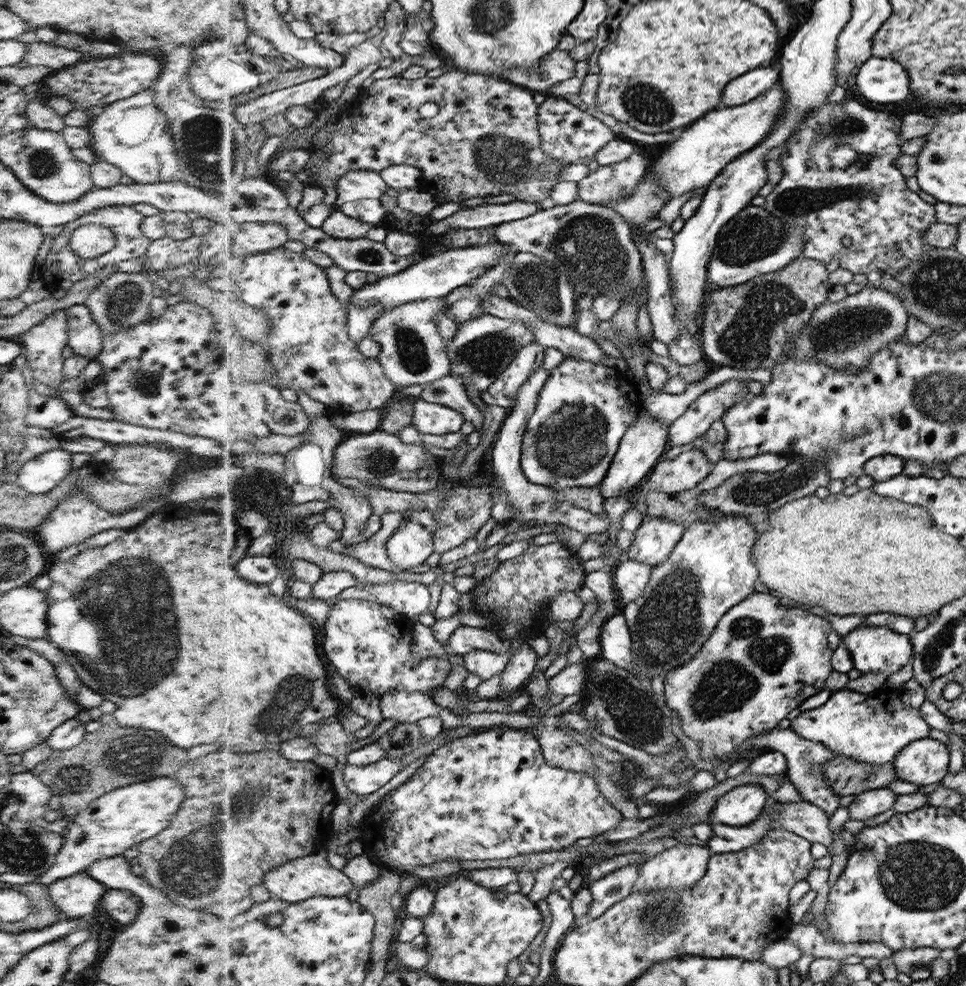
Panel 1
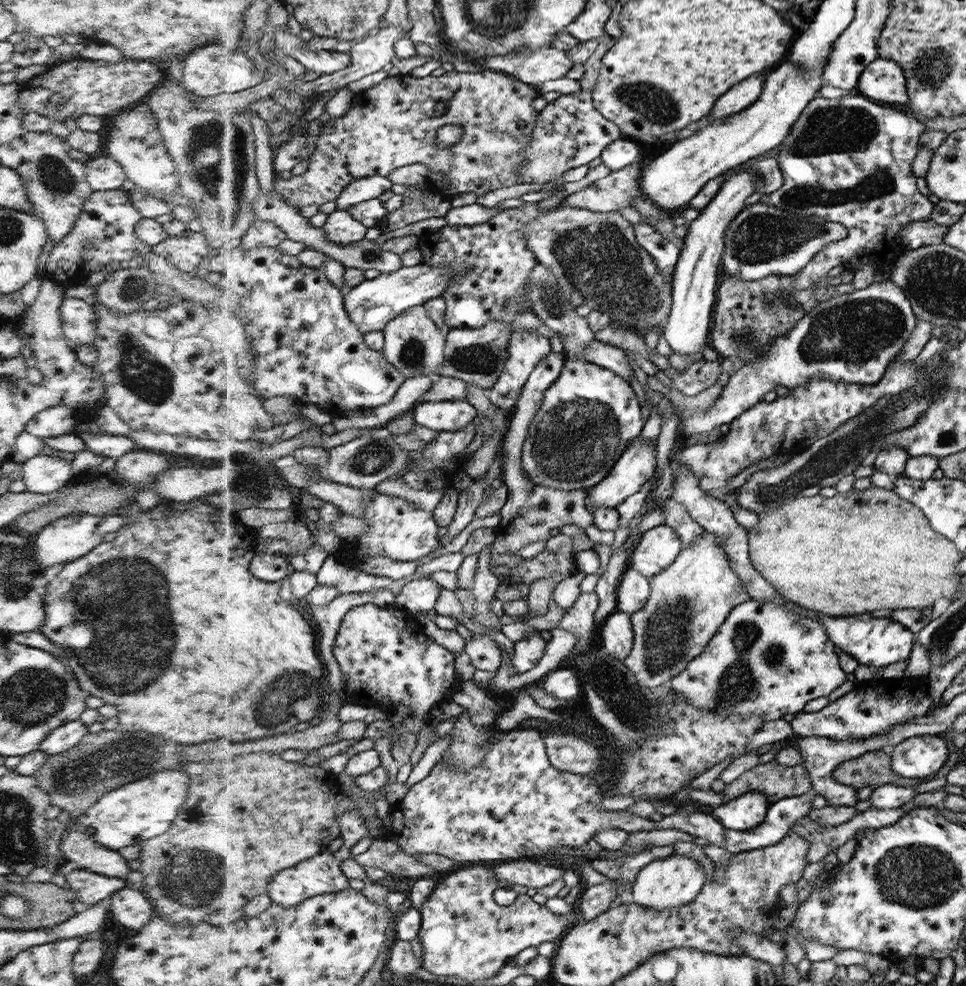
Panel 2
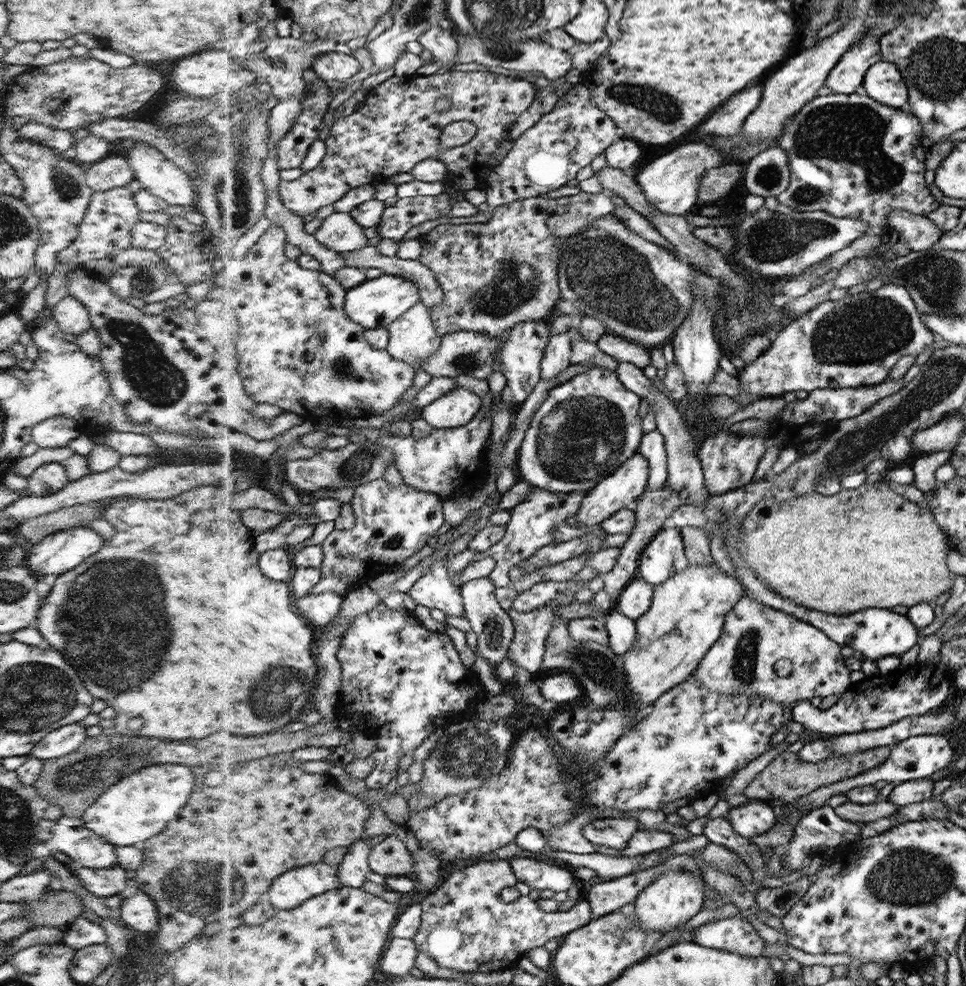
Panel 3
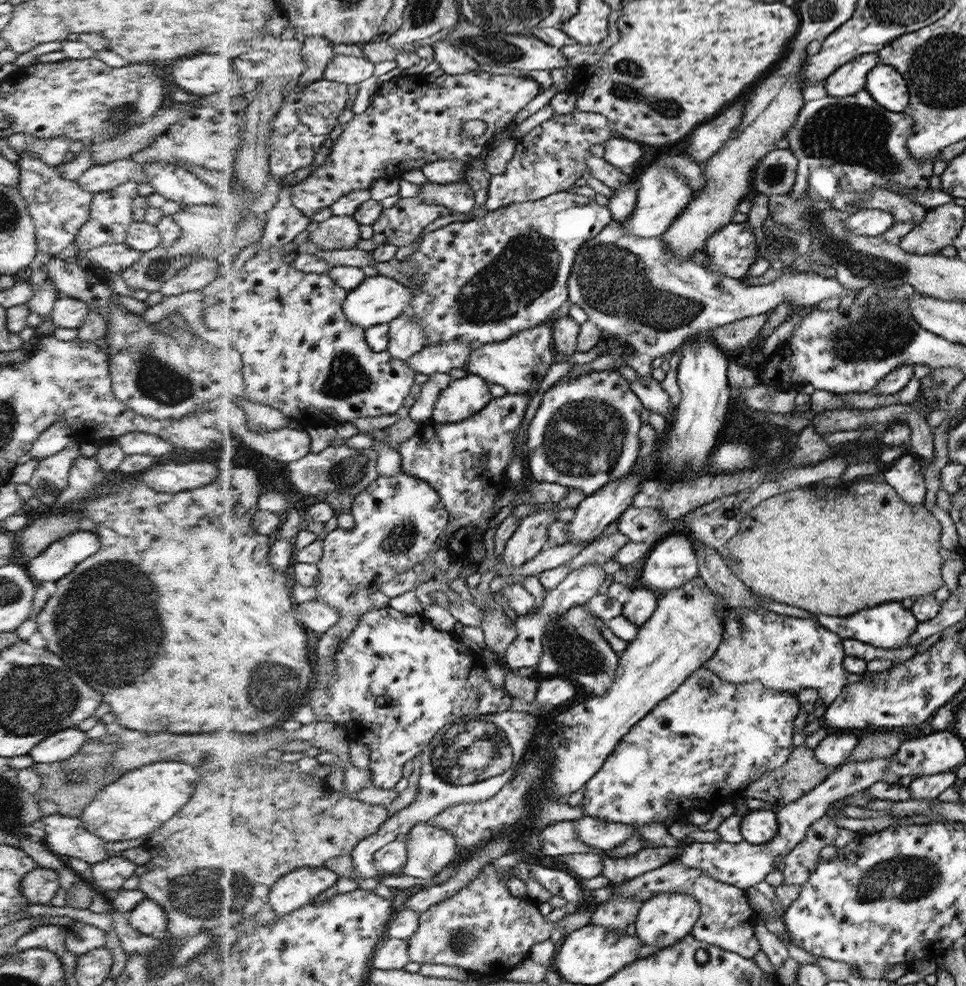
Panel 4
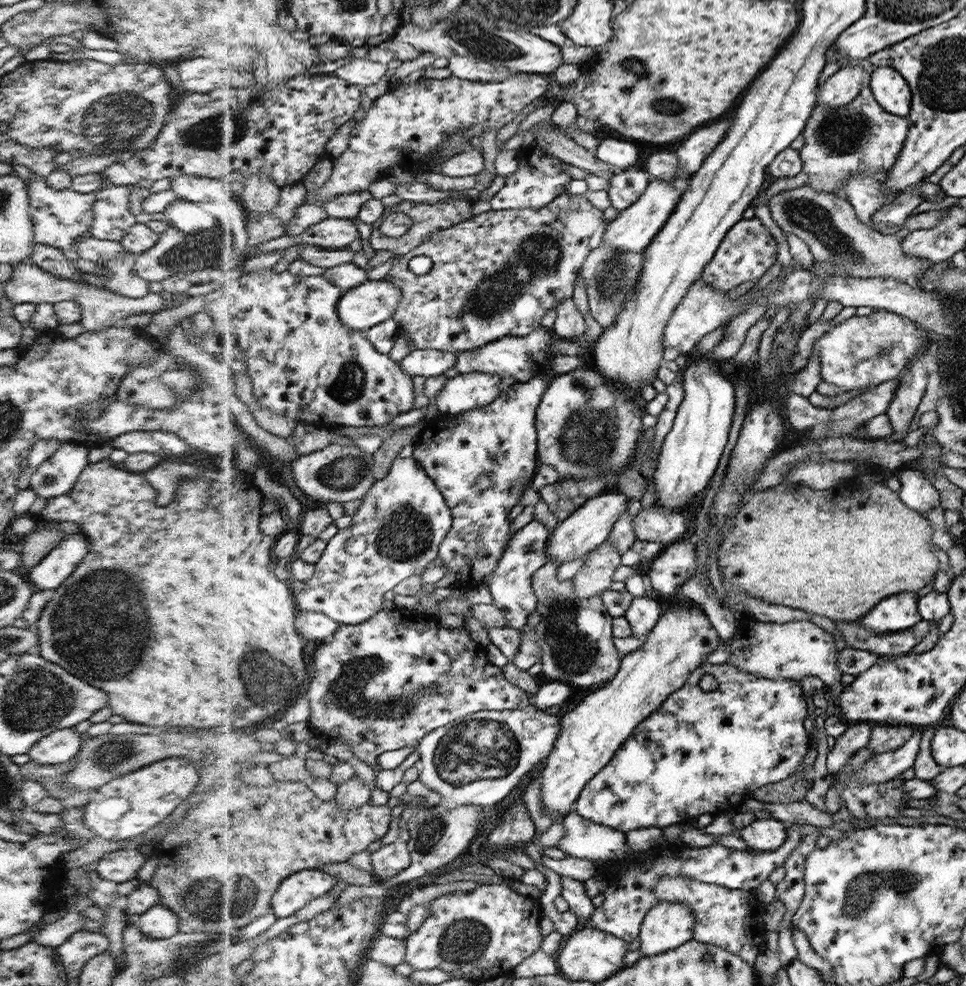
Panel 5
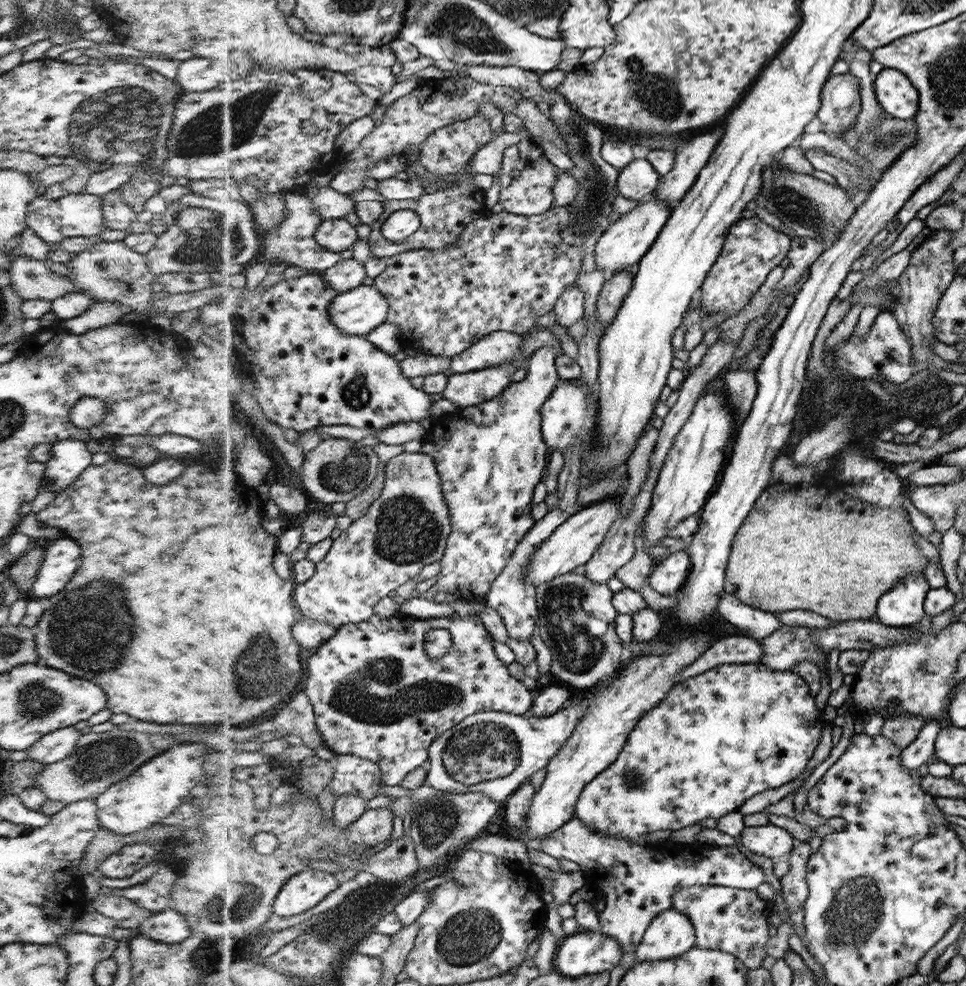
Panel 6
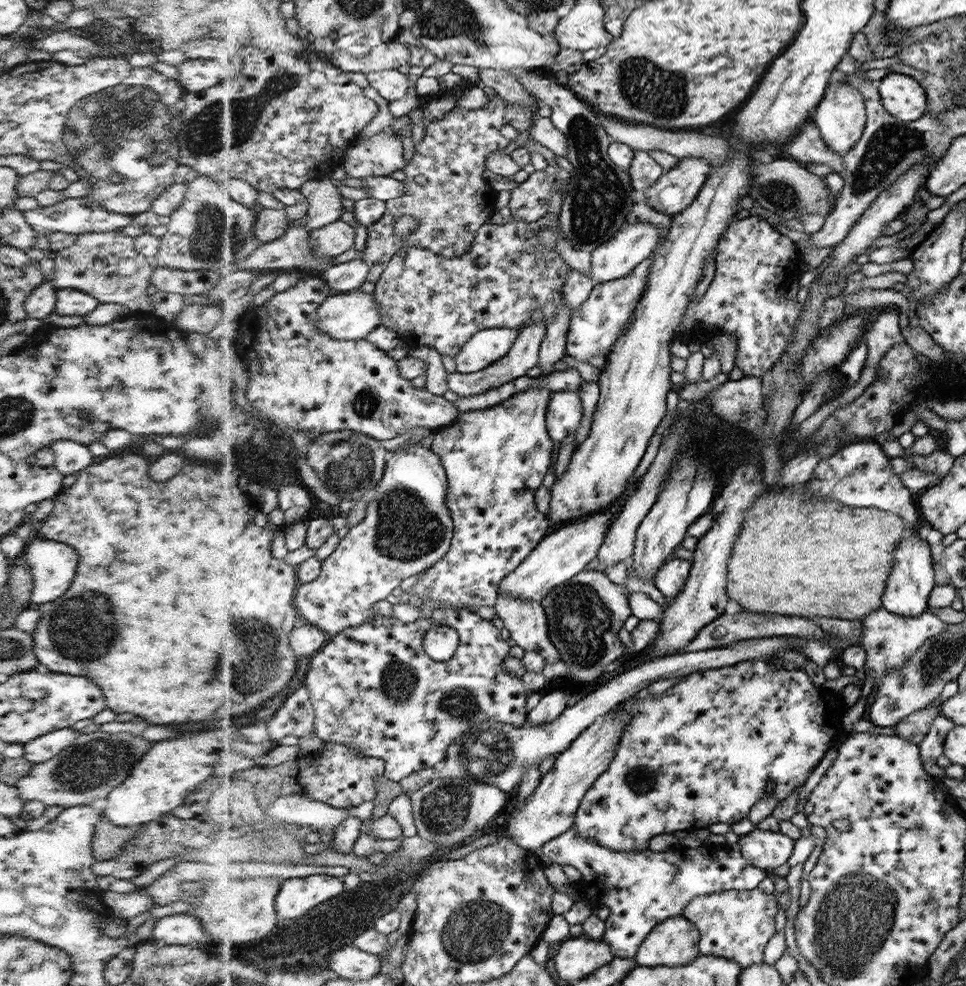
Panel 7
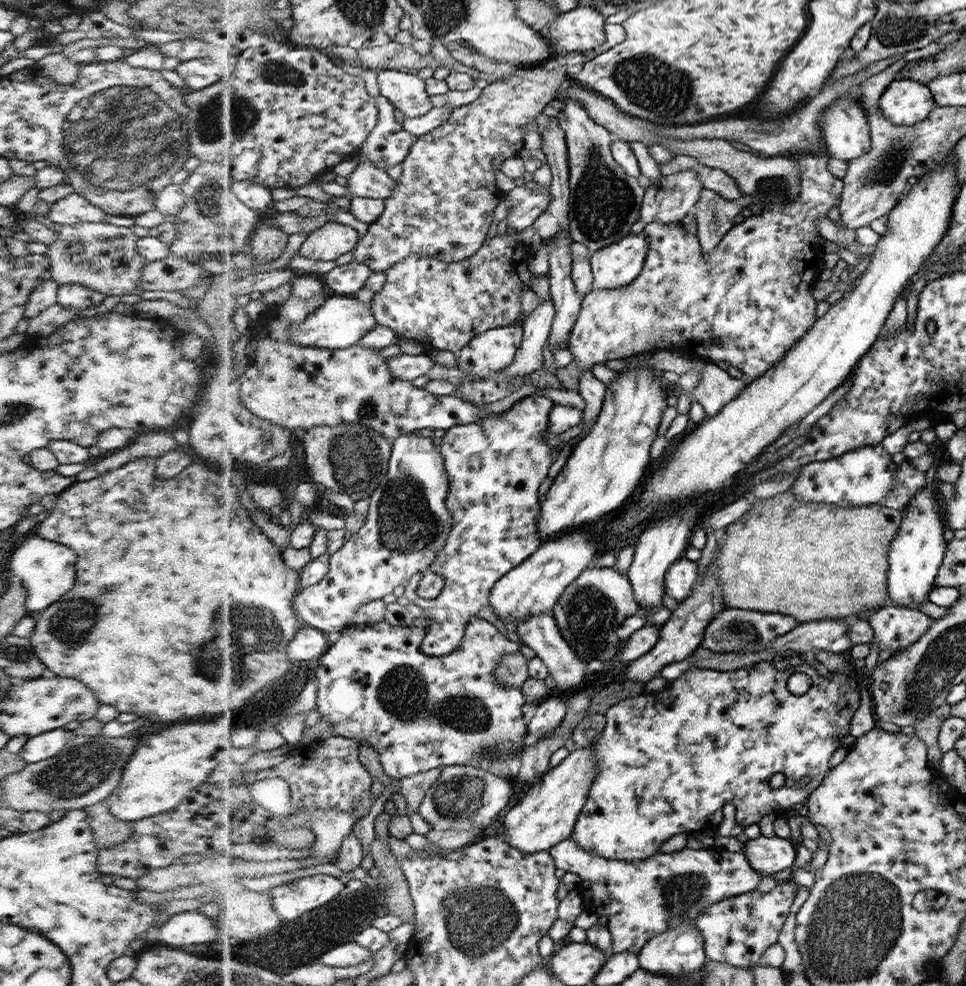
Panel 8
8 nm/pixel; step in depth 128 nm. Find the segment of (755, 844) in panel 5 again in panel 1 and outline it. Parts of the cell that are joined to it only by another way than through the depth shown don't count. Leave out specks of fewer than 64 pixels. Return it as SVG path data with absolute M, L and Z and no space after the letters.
M748 783L723 794L711 808L710 821L743 827L757 820L766 804L766 792L759 784Z

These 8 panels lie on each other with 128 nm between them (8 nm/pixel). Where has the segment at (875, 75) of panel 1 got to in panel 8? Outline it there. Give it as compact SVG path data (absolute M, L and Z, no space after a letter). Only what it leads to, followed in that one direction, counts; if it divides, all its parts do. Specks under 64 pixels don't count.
M894 80L878 99L882 114L896 126L925 120L936 106L933 92L914 80Z

